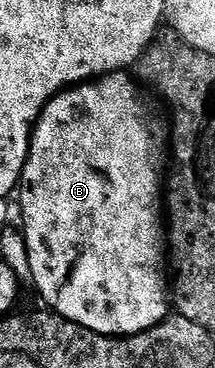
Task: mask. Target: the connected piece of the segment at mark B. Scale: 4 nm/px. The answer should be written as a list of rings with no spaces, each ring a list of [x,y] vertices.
[[[120,72],[118,74],[105,74],[101,78],[96,78],[89,82],[84,82],[77,86],[72,86],[63,91],[61,94],[55,95],[51,99],[51,103],[39,114],[39,121],[35,123],[35,129],[31,132],[31,147],[27,153],[27,163],[23,169],[23,177],[19,179],[19,189],[17,191],[17,201],[23,210],[23,220],[21,223],[21,233],[25,244],[29,248],[29,268],[31,269],[31,282],[33,286],[39,289],[39,294],[44,298],[46,305],[50,307],[54,313],[59,314],[63,318],[73,320],[77,324],[81,324],[85,328],[89,328],[98,334],[106,334],[108,336],[126,336],[129,334],[140,334],[149,328],[153,328],[158,322],[163,321],[169,314],[169,278],[163,275],[163,266],[165,270],[165,162],[163,166],[163,157],[169,154],[169,126],[161,115],[155,111],[153,103],[147,99],[148,91],[134,77],[130,78],[130,73]]]

